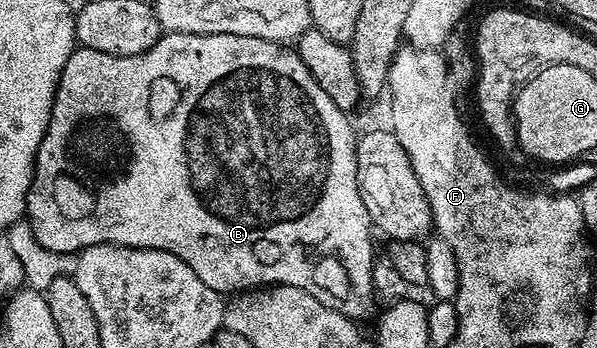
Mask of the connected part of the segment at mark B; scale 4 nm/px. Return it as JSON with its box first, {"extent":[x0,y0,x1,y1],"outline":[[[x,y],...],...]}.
{"extent":[26,33,374,320],"outline":[[[165,33],[156,41],[154,48],[150,48],[141,54],[134,56],[114,56],[106,52],[97,50],[85,50],[77,48],[73,50],[70,60],[66,60],[66,68],[62,68],[60,83],[56,86],[56,95],[52,101],[52,111],[46,132],[42,136],[42,144],[36,153],[36,167],[32,170],[32,189],[28,192],[28,209],[26,211],[26,221],[36,222],[36,235],[44,247],[52,246],[54,252],[79,252],[87,246],[97,246],[98,244],[114,244],[115,246],[133,246],[134,248],[146,248],[147,250],[169,250],[174,256],[178,256],[187,266],[194,268],[198,280],[206,284],[206,288],[214,288],[221,296],[231,296],[237,292],[254,290],[266,286],[297,286],[305,290],[314,300],[326,304],[326,308],[334,308],[334,312],[345,314],[353,320],[361,320],[372,310],[372,268],[374,257],[372,258],[372,234],[374,227],[370,216],[367,214],[362,196],[359,192],[358,166],[355,164],[357,132],[352,131],[352,126],[348,123],[349,115],[318,88],[318,80],[310,76],[310,68],[302,64],[299,53],[287,45],[262,40],[254,36],[234,36],[233,34],[170,34]]]}

